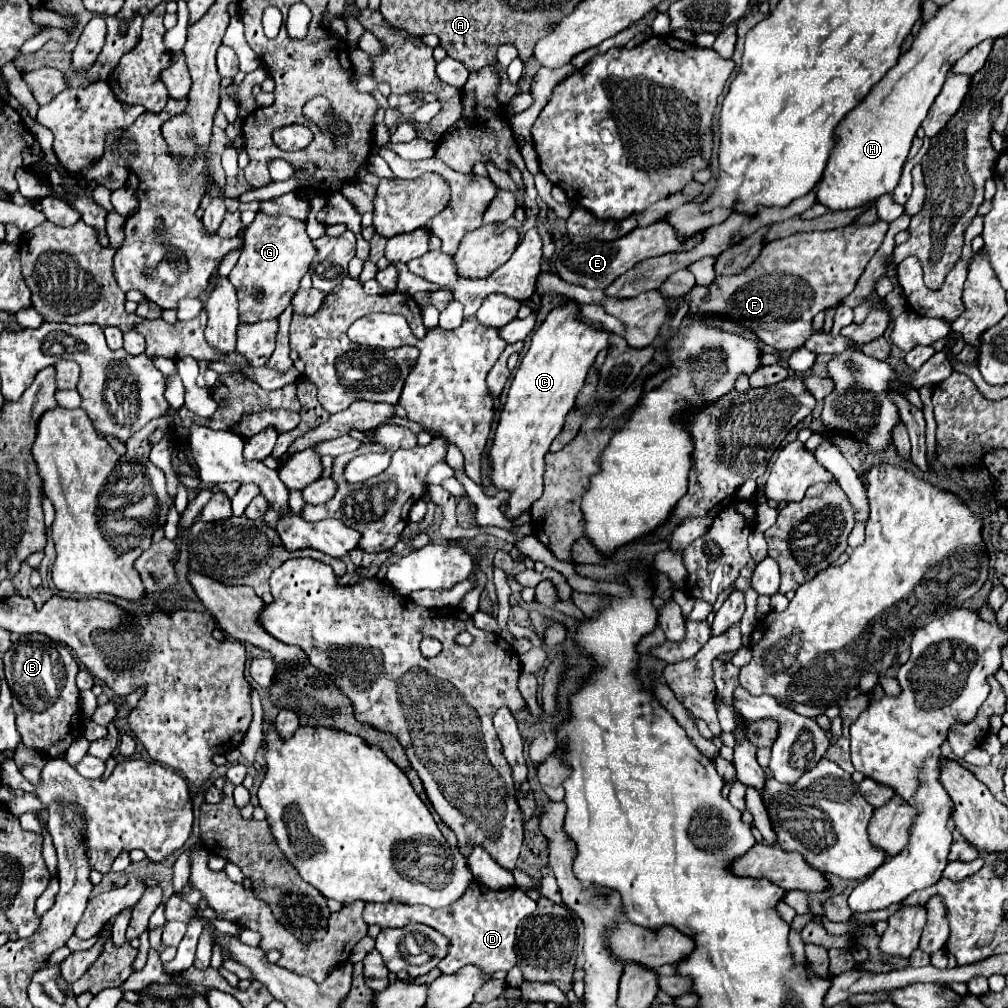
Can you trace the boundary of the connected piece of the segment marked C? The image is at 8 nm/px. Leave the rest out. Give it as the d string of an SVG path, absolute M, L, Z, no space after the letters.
M572 299L554 307L532 335L530 349L512 379L490 449L490 477L494 485L512 491L512 497L508 499L508 519L528 511L542 495L544 455L548 453L550 443L560 435L566 415L576 405L576 395L582 391L596 355L602 349L608 349L612 333L586 325L580 317L580 305Z

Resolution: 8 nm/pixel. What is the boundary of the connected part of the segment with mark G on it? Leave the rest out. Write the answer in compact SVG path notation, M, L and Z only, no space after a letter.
M256 213L252 225L244 229L244 251L230 271L228 279L236 287L240 303L240 321L256 323L262 319L276 319L298 291L300 279L310 269L316 247L306 233L306 221L292 217L270 217Z

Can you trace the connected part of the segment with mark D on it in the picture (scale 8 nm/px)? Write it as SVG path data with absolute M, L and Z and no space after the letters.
M472 881L472 887L464 891L464 895L444 909L430 909L424 905L402 905L402 903L366 903L364 921L368 925L380 927L404 927L408 923L424 923L440 931L446 939L450 939L448 955L438 963L442 973L454 973L468 963L478 965L484 973L508 971L516 965L514 953L514 935L518 923L536 911L536 901L532 901L522 889L510 887L504 891L490 889L488 885L480 885Z

